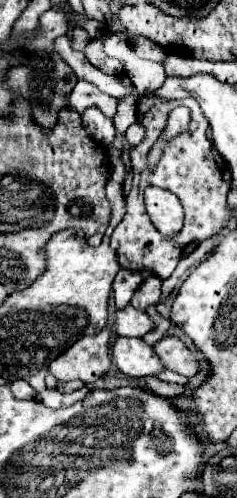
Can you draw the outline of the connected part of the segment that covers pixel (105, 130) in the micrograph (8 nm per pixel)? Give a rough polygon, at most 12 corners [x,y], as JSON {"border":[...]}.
{"border":[[99,108],[81,114],[93,140],[107,146],[115,138],[113,120]]}

